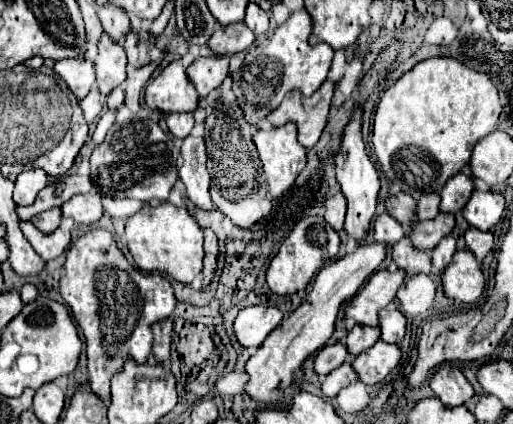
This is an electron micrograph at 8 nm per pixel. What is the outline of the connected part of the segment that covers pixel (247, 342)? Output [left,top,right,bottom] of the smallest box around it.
[235,306,283,348]

